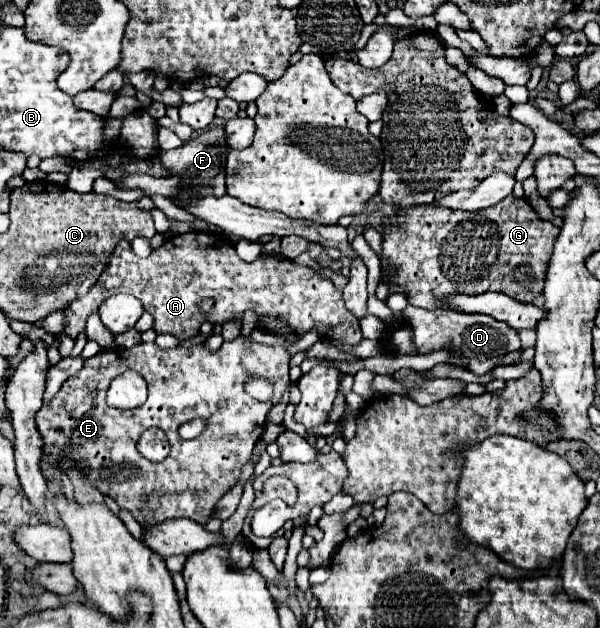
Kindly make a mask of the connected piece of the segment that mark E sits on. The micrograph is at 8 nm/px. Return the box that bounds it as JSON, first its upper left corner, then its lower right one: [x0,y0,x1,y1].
[36,336,292,526]

